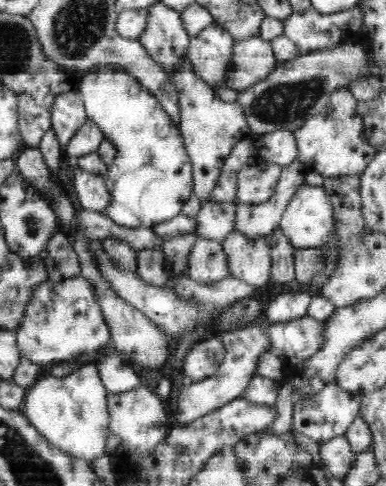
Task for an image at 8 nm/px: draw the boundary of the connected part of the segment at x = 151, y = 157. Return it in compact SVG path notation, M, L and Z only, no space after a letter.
M113 70L98 71L96 74L91 74L81 79L77 83L76 90L79 90L78 92L82 94L88 119L100 126L100 129L104 132L105 140L110 141L118 151L116 160L108 169L107 190L109 193L109 204L106 209L101 211L101 216L111 221L112 224L116 224L117 227L124 229L154 228L156 225L164 224L166 221L174 219L176 215L181 213L182 206L186 203L188 196L193 193L192 170L180 132L178 132L178 129L174 129L171 119L162 108L159 99L148 92L142 85L132 80L132 78L128 78L128 75Z

